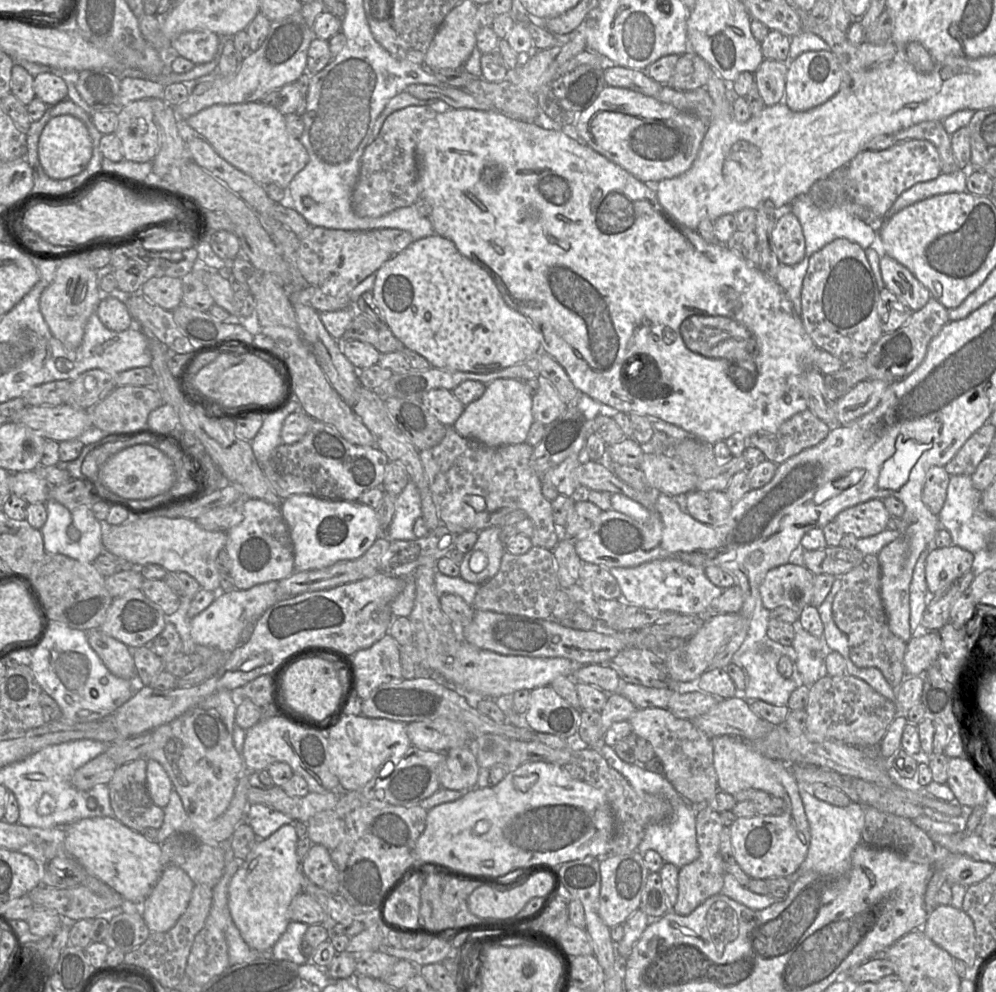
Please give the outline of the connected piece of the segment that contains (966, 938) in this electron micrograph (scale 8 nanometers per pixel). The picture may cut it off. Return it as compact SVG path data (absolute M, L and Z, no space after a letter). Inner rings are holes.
M937 905L928 914L922 931L954 959L960 959L977 970L980 958L975 951L973 920L952 905Z

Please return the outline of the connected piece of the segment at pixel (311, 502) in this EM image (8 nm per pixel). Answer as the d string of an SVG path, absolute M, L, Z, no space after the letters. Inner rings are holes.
M297 494L284 499L280 510L293 543L295 571L318 570L338 561L357 559L381 535L376 510L358 501L330 500Z

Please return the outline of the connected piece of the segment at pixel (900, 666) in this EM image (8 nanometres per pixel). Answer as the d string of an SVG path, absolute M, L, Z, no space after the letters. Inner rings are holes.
M866 555L852 570L841 575L841 588L832 604L833 619L847 636L849 655L859 668L876 667L892 688L906 679L904 655L907 643L891 632L880 594L880 563L877 555Z

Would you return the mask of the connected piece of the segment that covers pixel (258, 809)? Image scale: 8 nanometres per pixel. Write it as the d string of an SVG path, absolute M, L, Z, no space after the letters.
M249 804L245 820L258 839L266 839L280 827L291 824L294 820L263 804Z

